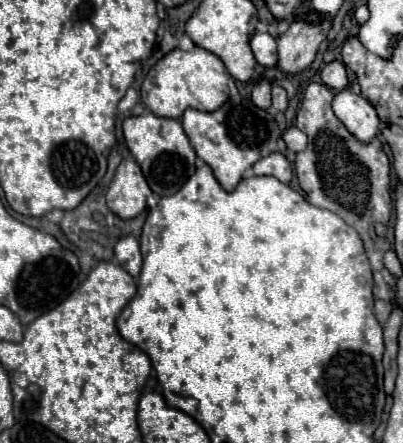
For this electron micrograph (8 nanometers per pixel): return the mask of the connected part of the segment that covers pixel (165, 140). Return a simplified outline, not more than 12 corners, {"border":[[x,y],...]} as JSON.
{"border":[[126,117],[126,145],[156,195],[194,175],[178,119]]}

